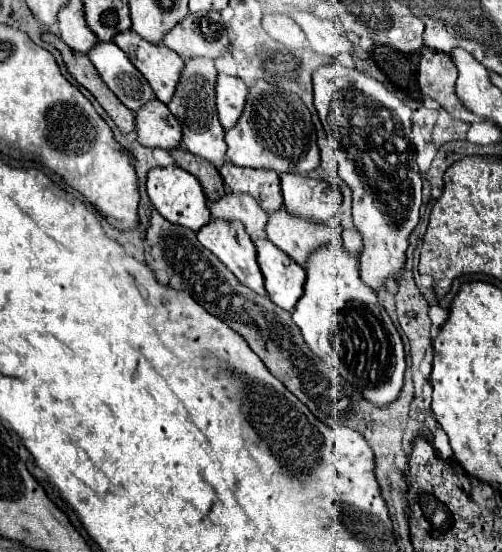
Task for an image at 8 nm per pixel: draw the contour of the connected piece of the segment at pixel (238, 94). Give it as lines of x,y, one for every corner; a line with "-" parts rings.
219,74
215,90
217,90
215,102
217,102
219,122
225,130
231,130
243,114
249,88
241,78

